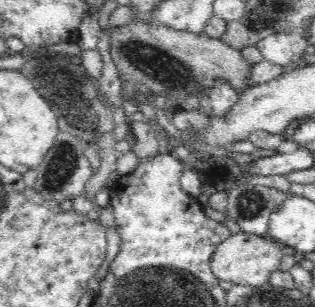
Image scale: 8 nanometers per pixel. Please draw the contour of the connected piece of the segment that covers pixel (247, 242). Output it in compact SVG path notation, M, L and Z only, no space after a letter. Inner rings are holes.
M240 232L231 234L218 244L210 260L210 267L212 273L220 280L227 280L233 284L260 285L270 282L270 276L279 268L282 256L281 244L272 237Z

